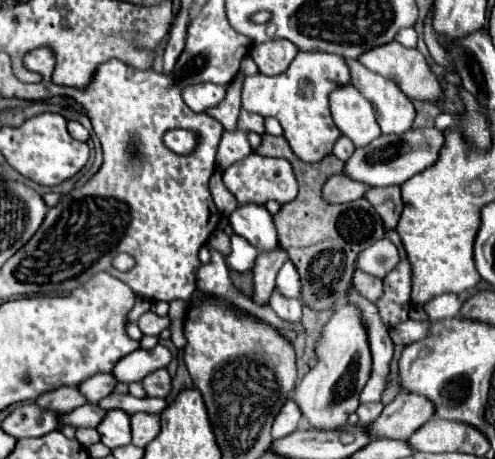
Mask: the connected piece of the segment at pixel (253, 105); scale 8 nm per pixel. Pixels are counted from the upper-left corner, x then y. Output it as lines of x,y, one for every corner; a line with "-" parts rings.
298,53
296,59
290,63
288,71
276,75
276,77
264,77
262,73
254,77
246,77
244,89
242,89
242,107
250,113
258,113
262,117
274,117
280,121
284,129
284,139
288,141
290,149
296,153
298,159
304,163
318,163
326,155
332,153
332,147
336,139
342,135
340,129
334,125
330,117
330,105
328,97
336,87
348,85
350,83
350,71
348,65
340,55
330,55
330,53

